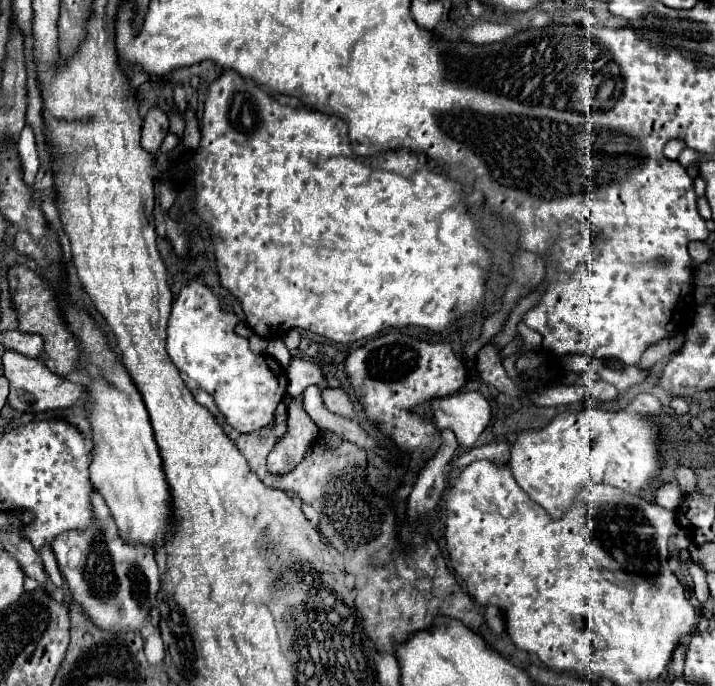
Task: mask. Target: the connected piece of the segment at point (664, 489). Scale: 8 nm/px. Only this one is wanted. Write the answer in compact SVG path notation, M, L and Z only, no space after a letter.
M678 482L660 486L654 492L654 498L656 498L656 504L660 504L660 506L664 506L668 510L678 510L680 508L680 502L682 502L682 494L678 490Z

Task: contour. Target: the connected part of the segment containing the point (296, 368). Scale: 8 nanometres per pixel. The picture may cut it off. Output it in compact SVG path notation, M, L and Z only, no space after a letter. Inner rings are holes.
M292 358L286 368L286 376L288 376L288 394L292 398L300 396L302 390L312 384L316 384L320 390L326 388L326 382L322 378L322 370L304 358Z

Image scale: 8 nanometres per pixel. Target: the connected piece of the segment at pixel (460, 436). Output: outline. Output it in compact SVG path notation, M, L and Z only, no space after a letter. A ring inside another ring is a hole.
M460 392L432 402L432 414L440 430L452 430L462 448L474 448L490 422L490 404L480 392Z

